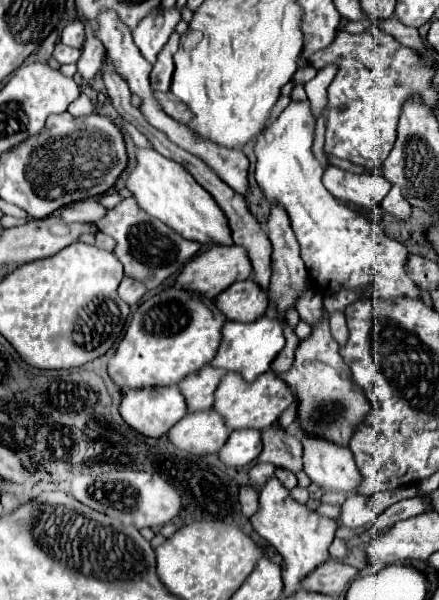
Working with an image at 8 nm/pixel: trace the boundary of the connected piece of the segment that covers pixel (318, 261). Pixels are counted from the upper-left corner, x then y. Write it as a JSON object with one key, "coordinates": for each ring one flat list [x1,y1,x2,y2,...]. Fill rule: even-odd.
{"coordinates":[[293,101,283,109,283,113,271,121,257,137,255,143,255,155,257,155,257,169,255,179,259,187,263,189,265,197,277,205,281,205,291,219,291,227,297,235,297,241,301,245,301,259,309,271,309,277,315,281,317,287,329,291,341,291,341,289,357,289,365,287,369,283,375,283,375,291,367,291,379,299,395,299,399,295,407,297,419,297,417,285,407,277,405,263,409,257,409,251,399,241,387,237,379,227,369,223,363,215,351,211,347,205,339,203,321,181,321,175,325,167,313,157,311,145,313,145,313,131,315,131,315,119,309,111,309,101]]}

